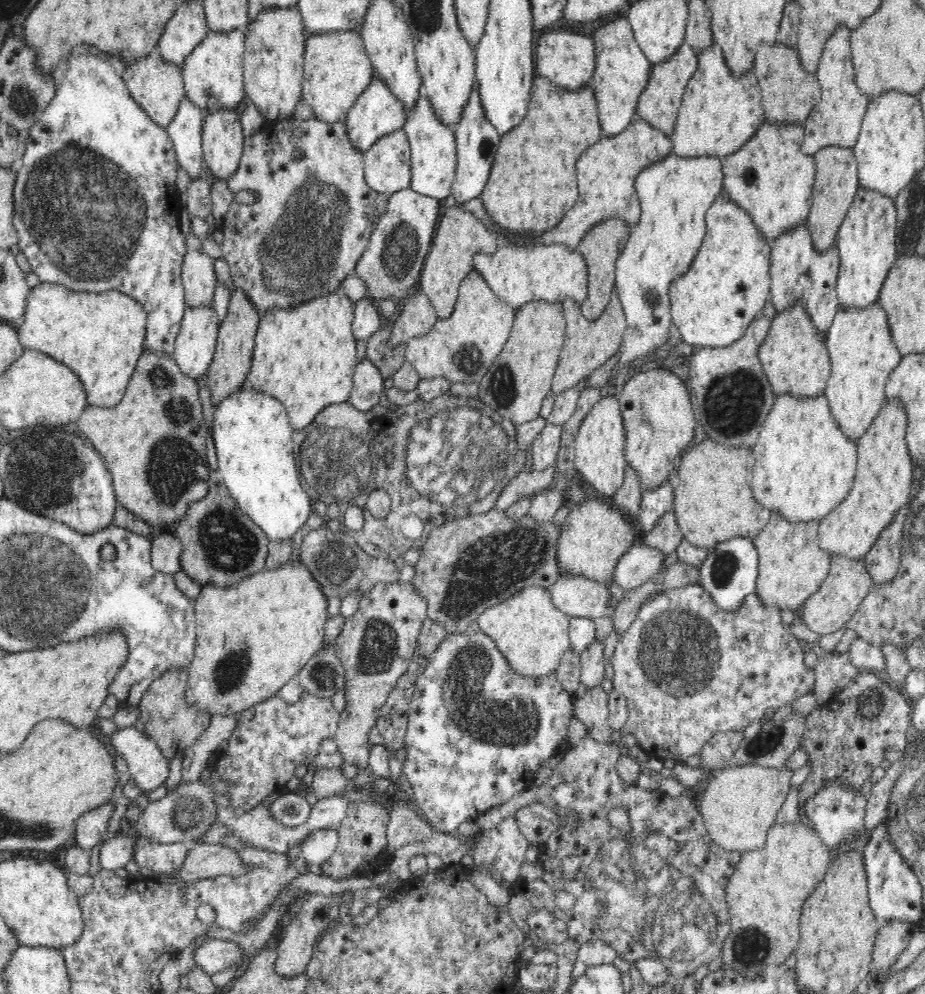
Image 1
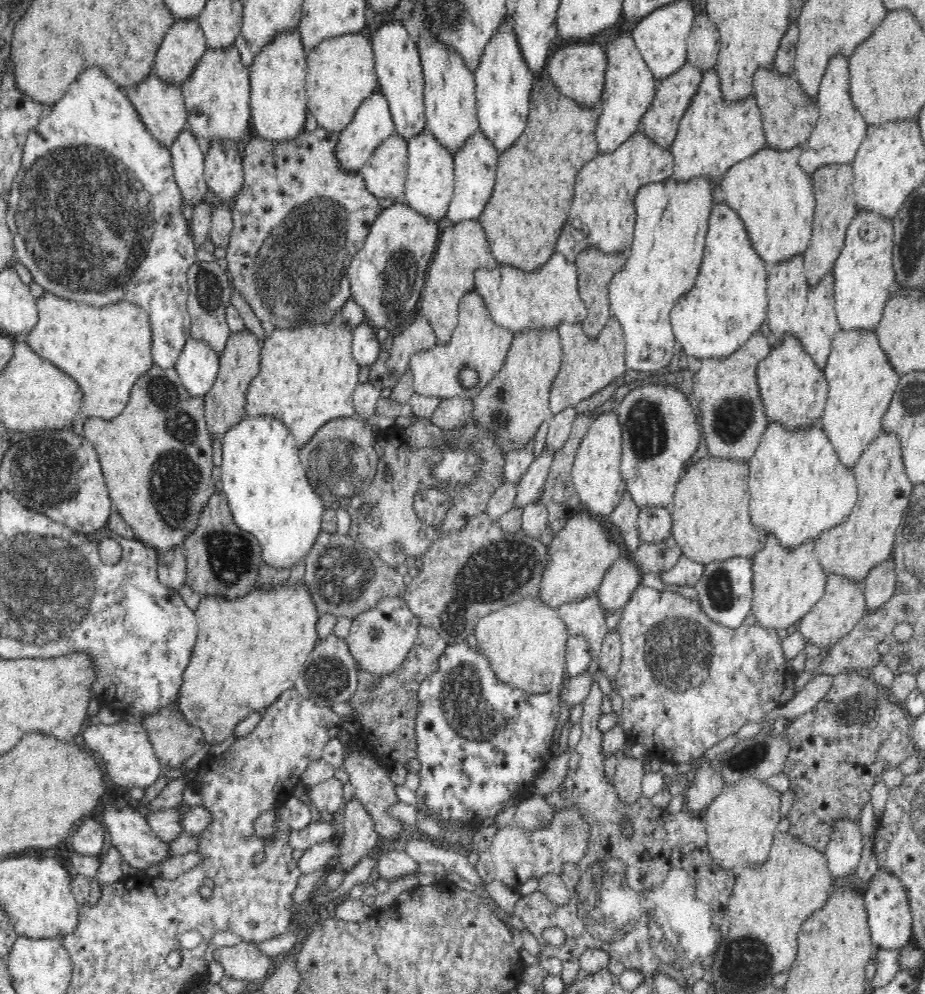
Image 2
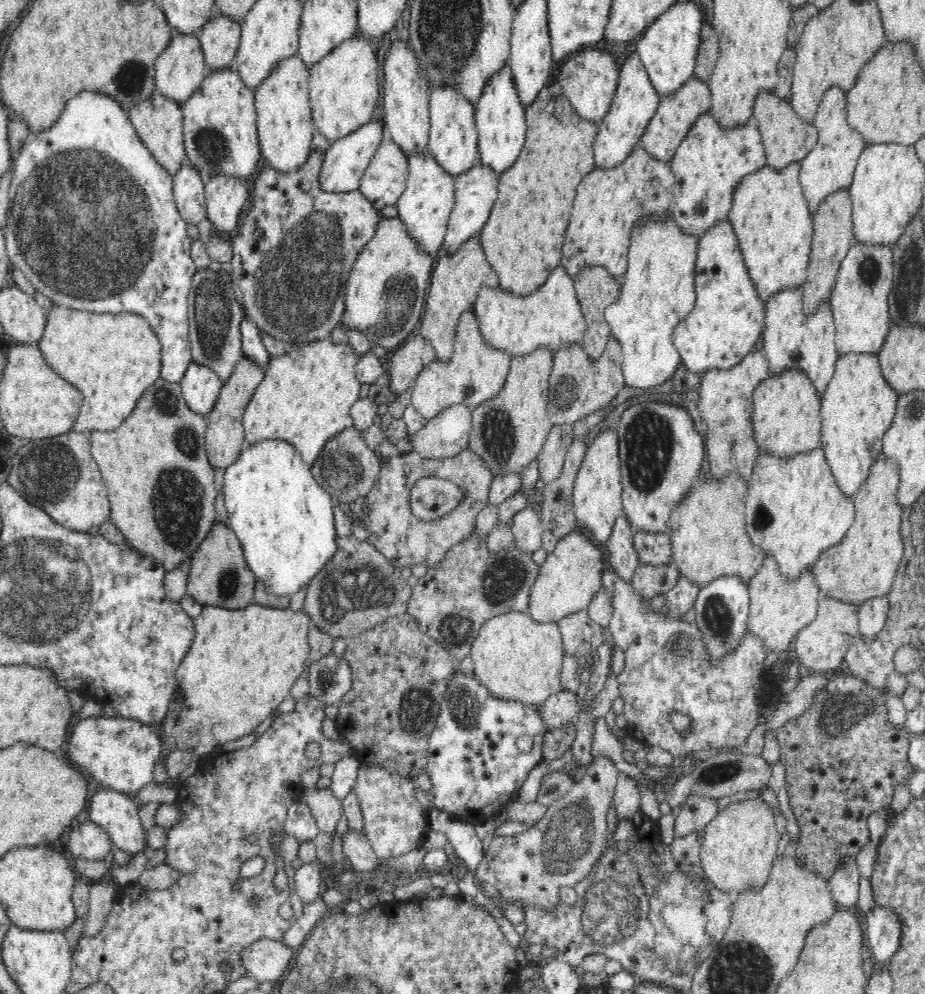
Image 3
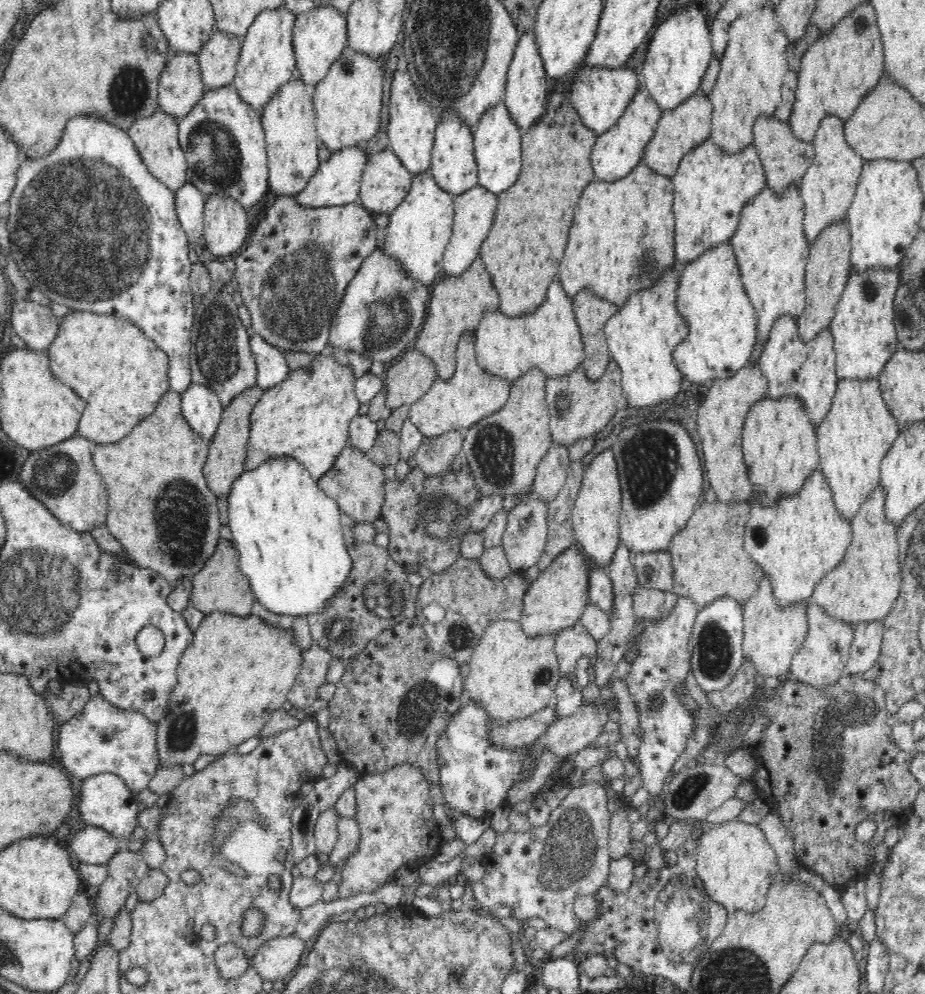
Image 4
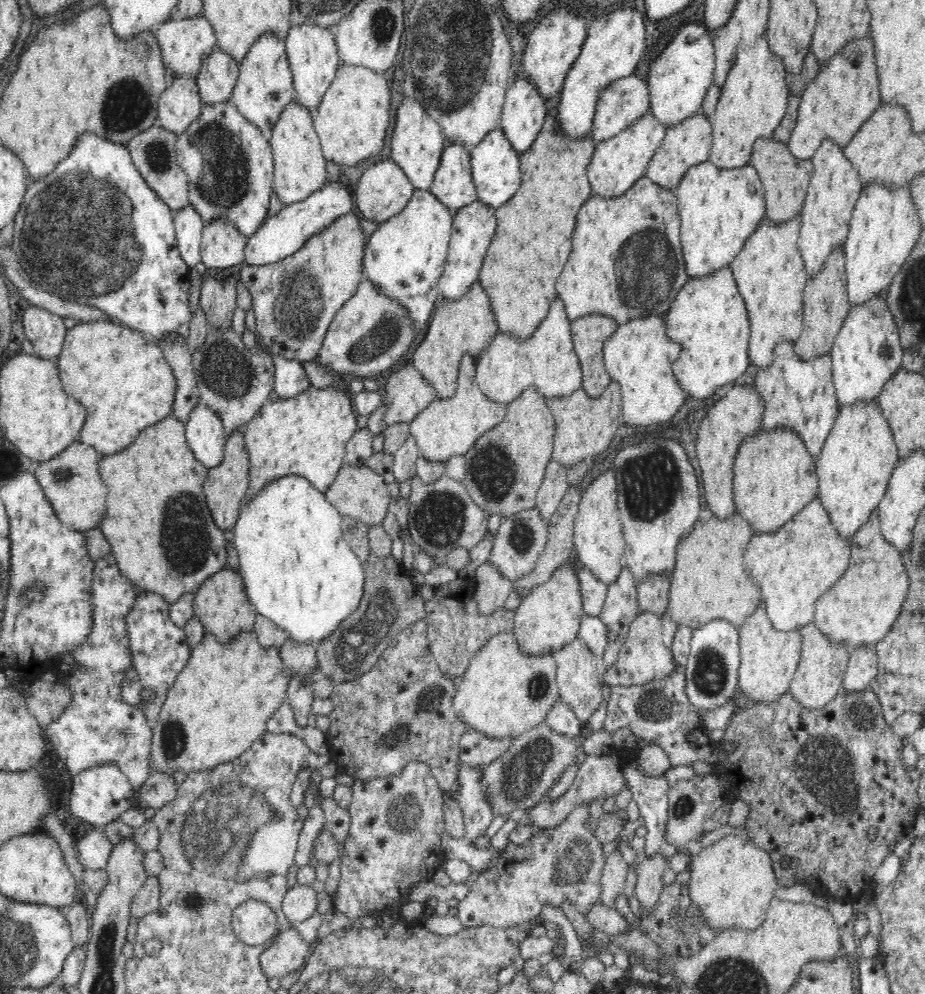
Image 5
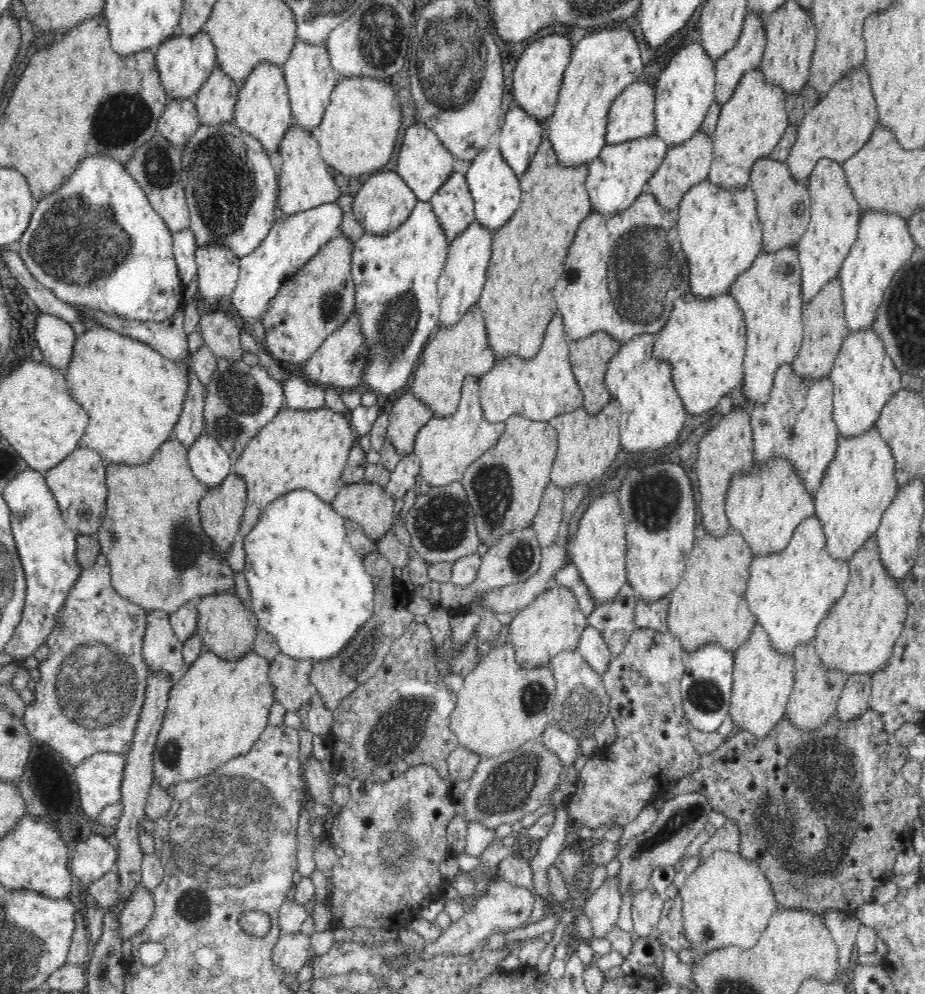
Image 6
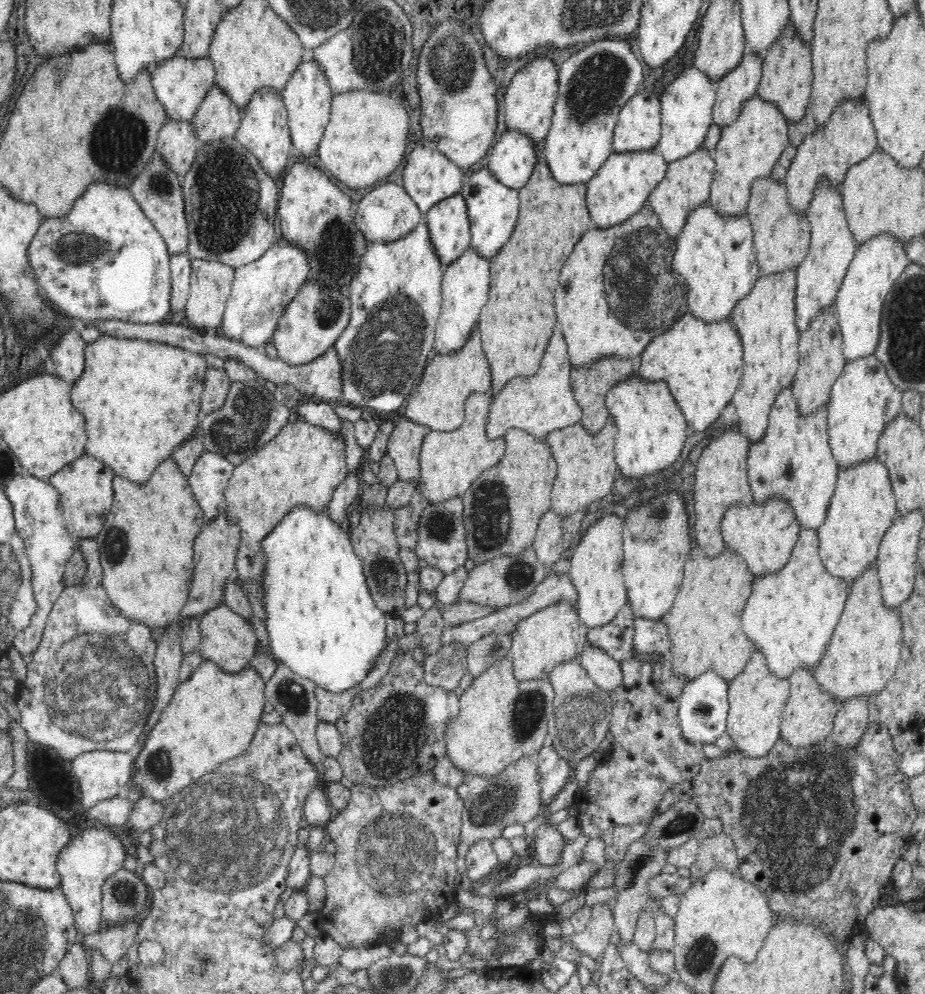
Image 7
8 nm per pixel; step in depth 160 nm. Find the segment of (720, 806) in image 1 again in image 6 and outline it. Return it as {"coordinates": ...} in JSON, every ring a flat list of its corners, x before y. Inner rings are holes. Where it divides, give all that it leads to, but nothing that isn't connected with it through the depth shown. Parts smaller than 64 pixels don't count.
{"coordinates":[[720,849,713,852,697,866,693,873,687,876,683,886,679,889,678,895,683,902,684,934,691,944,691,948,688,949,692,952,693,960,706,956,710,950,718,950,718,948,726,948,726,946,752,948,768,926,770,917,779,908,772,885,759,864,744,858,740,853]]}

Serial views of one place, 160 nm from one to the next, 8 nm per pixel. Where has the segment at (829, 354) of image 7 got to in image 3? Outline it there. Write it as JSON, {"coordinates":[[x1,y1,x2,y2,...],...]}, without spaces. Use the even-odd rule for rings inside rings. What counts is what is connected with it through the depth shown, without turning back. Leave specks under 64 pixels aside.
{"coordinates":[[840,188,840,190,832,192,832,194,828,194,813,215,813,236,807,269,807,280,802,286,802,306,803,313,806,316,810,316,812,312,816,312,816,308,822,302,826,302,826,300,830,301,832,289,834,289,838,270,841,266,840,262,848,255,850,248,855,242,851,196,848,188]]}

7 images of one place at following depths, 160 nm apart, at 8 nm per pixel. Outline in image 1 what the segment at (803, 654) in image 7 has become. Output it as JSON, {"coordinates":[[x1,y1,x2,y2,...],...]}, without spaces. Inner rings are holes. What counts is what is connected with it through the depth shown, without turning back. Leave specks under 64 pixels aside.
{"coordinates":[[791,394,776,395,766,420,760,426,758,441,752,449,755,463,749,484,754,500,771,513,775,512,790,522,822,520,852,491,857,470,857,444,850,442,836,426,834,418,830,416,825,394,820,394,820,398,816,396,804,400]]}

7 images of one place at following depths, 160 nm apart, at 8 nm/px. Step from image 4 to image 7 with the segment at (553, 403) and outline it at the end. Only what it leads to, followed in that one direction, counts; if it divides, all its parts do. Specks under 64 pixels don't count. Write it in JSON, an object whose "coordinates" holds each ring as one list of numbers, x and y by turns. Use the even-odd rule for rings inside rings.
{"coordinates":[[609,416,600,432,591,434,580,422,560,430,552,430,546,437,552,456,557,462,556,478,551,493,551,508,560,517,570,516,582,508,587,510,610,494,620,472,615,461,615,446,618,429]]}

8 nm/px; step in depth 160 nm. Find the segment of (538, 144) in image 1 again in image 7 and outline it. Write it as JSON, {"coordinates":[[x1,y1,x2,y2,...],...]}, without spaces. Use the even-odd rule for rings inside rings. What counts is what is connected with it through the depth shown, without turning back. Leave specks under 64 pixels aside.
{"coordinates":[[538,156,538,164,535,164,532,176,519,190,520,218,514,228,514,234,510,242,498,252,496,258,490,262,490,282,492,292,486,304,481,308,478,320,479,334,482,340,482,349,485,357,490,362,491,388,489,393,498,394,508,380,516,376,534,376,540,368,540,360,546,352,552,330,556,324,554,314,554,290,558,286,560,270,568,258,568,254,574,250,580,236,595,226,590,222,587,206,586,184,558,184,553,177,550,167,544,156]]}

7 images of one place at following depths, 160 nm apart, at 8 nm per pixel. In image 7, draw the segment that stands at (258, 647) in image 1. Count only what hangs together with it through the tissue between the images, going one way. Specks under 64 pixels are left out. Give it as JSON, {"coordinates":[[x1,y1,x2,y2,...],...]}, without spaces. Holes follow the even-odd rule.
{"coordinates":[[203,660,192,672,192,676,180,683,172,698,172,702,164,708,158,724,152,728,148,738,138,749,133,762,131,780,141,790,144,797,149,796,158,802,175,795,188,784,195,783,200,776,216,771,225,761,231,760,248,748,254,734,261,723,265,711,266,683,251,665,236,673,224,672,210,660]]}

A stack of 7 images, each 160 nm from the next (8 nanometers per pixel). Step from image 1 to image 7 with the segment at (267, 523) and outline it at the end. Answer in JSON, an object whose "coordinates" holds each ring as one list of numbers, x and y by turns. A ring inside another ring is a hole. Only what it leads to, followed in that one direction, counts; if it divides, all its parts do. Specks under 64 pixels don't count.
{"coordinates":[[300,504,288,512,286,516,278,524,276,528,260,542,260,547,266,555,266,564,264,564,264,576,262,576,261,586,264,587,264,609,267,613,265,620,265,627,268,631,268,639,270,642,270,654,282,664,295,672,302,678,307,678,324,690,330,693,339,694,360,685,368,673,374,668,376,658,382,654,386,647,386,616,383,610,380,610,368,588,366,577,363,573,362,559,356,554,353,547,350,532,347,529,340,527,340,524,334,522,329,516,327,511,314,512,310,507,305,504]]}

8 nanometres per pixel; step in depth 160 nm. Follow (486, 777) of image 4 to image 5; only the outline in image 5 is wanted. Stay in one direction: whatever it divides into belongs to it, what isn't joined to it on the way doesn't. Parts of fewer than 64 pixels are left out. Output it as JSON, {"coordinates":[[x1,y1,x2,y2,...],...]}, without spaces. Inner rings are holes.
{"coordinates":[[460,765,458,781,460,784,457,794,457,803,463,812,465,823,465,838,470,842,480,836,485,836,486,830,494,820,489,798,485,796,485,786,481,781,484,774,484,767,470,767]]}

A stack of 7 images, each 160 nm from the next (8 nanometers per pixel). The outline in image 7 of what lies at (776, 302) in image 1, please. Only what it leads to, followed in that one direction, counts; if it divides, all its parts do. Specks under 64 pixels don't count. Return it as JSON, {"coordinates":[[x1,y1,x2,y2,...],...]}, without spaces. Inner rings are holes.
{"coordinates":[[791,387,784,388,776,396,776,400,772,404,767,431,760,440,751,443,747,458,747,475,752,490,753,502,764,504,770,498,787,500,794,509,796,518,799,520,799,526,801,528,811,528,812,530,818,530,826,520,828,504,830,504,832,494,834,494,839,470,828,442,827,416,826,404,820,406,812,414,806,414,806,416,800,414]]}

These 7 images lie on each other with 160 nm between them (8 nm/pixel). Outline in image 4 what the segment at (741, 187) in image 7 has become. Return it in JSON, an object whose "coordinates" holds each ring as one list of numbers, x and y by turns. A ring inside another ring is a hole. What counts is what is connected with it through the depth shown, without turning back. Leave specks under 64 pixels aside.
{"coordinates":[[768,2,758,12,740,14,728,28,728,46,724,48,720,58,720,72,708,96,713,106,711,141,726,154,740,152,748,144,753,144,753,126,758,116,775,116,776,106,780,104,782,78,788,70,786,52,789,40,776,22,771,7,771,2]]}

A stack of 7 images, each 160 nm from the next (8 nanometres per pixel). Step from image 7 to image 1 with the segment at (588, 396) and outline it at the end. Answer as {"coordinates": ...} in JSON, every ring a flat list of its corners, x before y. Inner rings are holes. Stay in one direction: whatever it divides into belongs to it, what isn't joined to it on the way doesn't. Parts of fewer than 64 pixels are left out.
{"coordinates":[[609,219,594,225,579,243,578,250,584,257,584,262,588,268,588,292,586,300,581,307,581,312,586,320,596,320,604,308,608,306,608,300,615,288,616,261,619,257,620,244,628,241,631,233,631,226,620,221,620,219]]}

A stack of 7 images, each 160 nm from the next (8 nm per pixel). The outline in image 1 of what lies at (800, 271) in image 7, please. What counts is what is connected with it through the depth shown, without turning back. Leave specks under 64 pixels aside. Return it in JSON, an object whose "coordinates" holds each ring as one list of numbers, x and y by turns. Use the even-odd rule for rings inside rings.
{"coordinates":[[836,26,832,36,824,44,820,56,817,81,821,86,821,96,804,120,804,142,801,151,804,154,814,155,820,148,826,146,843,146,853,148,860,134,860,124,866,114,868,97,862,94,855,81,855,72,851,52,851,30,845,26]]}

